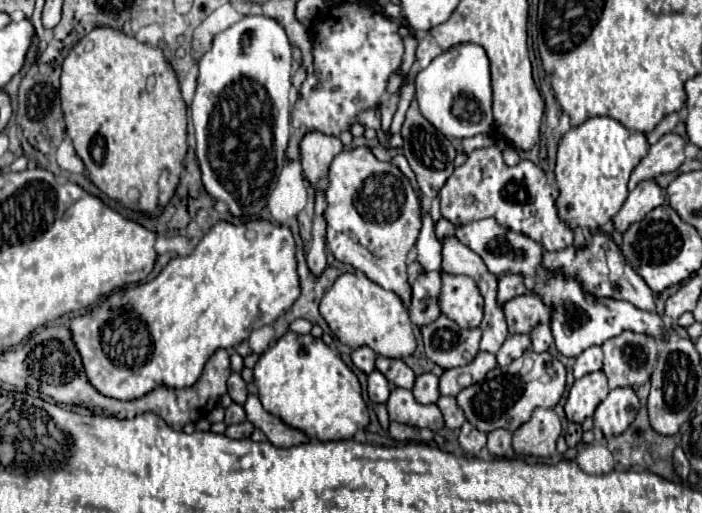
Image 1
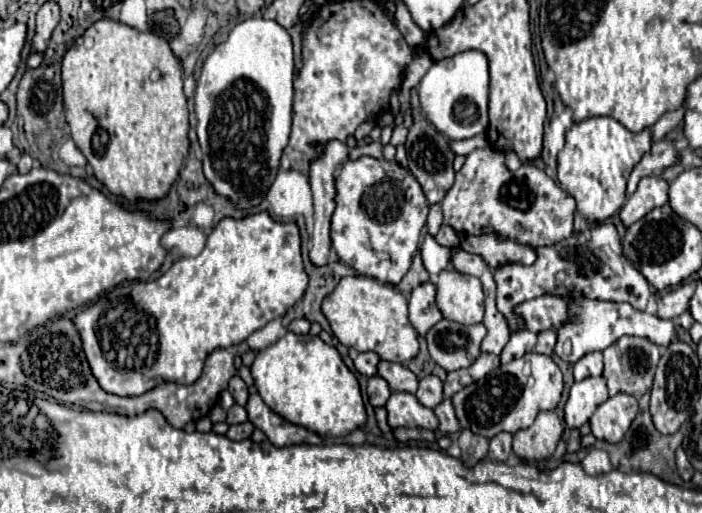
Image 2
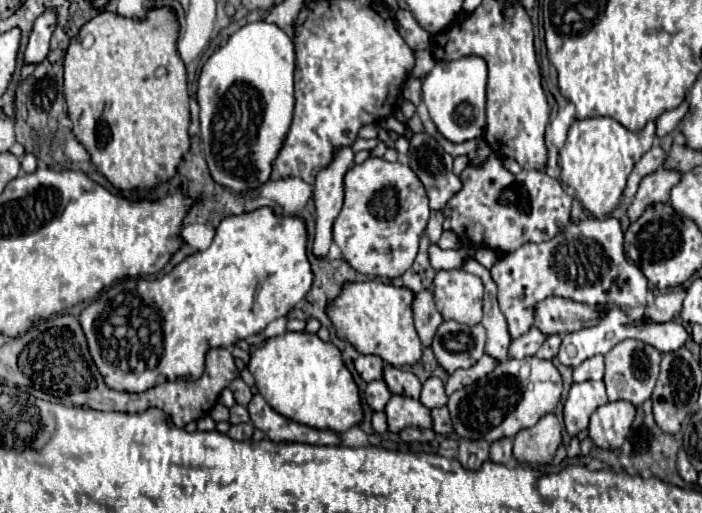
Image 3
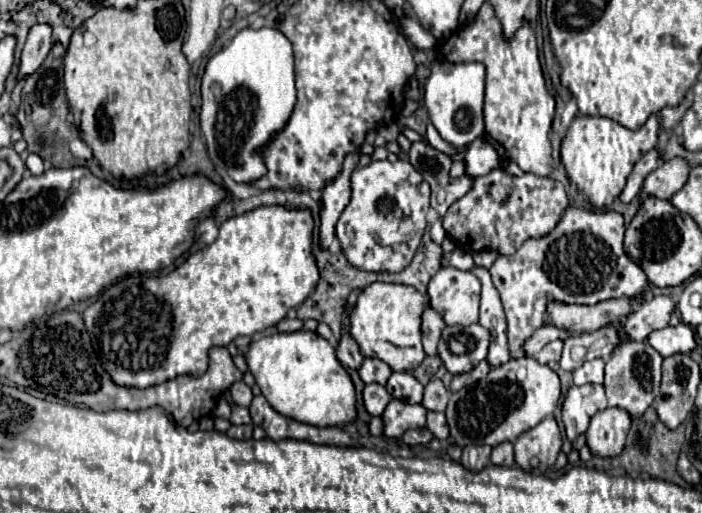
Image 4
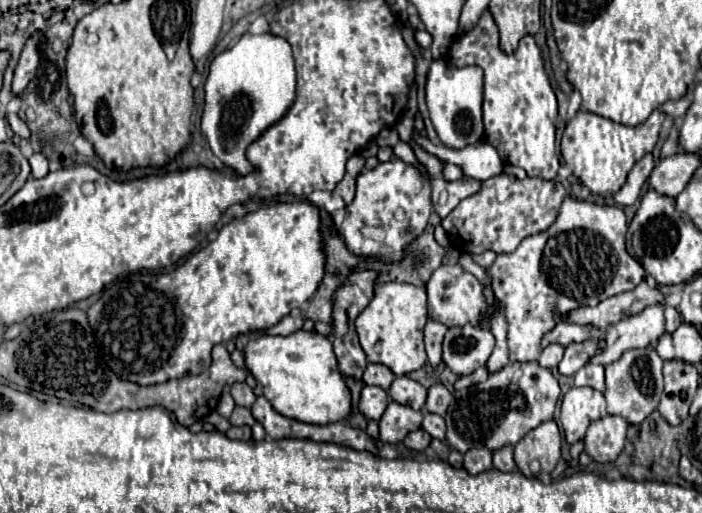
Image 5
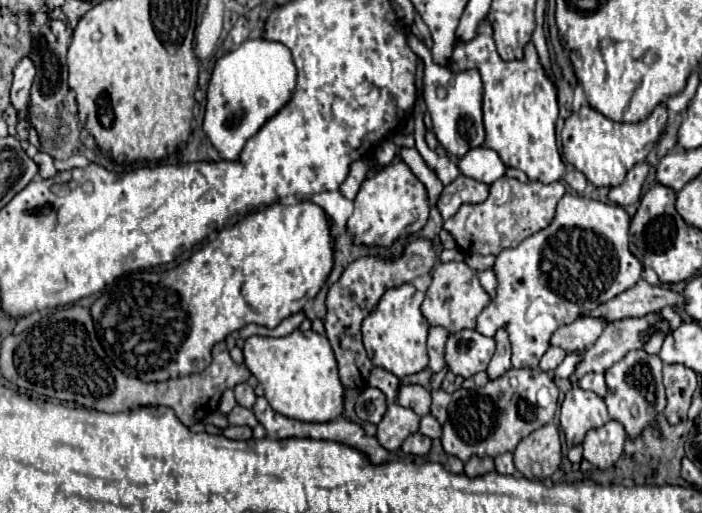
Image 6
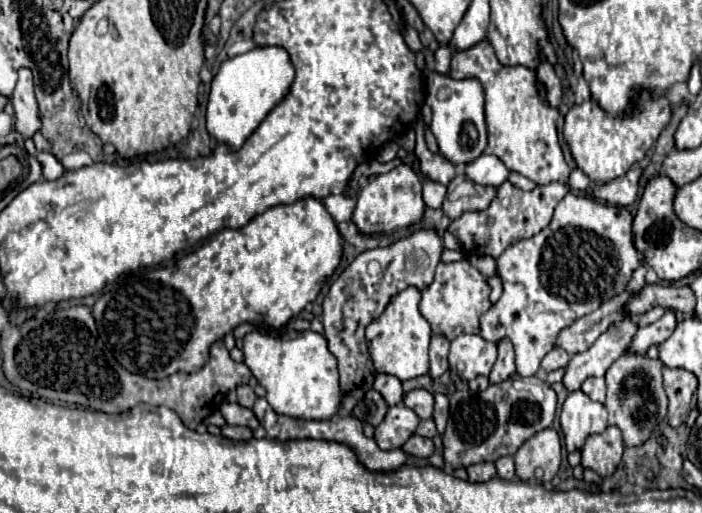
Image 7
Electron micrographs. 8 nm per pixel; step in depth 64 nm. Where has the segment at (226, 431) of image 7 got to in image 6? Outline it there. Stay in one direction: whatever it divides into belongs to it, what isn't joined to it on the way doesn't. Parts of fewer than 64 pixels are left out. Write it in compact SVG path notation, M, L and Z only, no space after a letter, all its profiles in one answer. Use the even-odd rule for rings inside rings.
M228 426L222 434L232 440L250 440L252 438L252 430L248 426Z

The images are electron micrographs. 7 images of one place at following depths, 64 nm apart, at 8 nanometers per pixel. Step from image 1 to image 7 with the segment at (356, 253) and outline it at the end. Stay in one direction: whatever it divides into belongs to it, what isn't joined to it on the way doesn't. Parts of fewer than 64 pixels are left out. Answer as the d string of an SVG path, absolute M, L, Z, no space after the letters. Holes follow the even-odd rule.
M398 164L386 174L378 174L374 180L370 180L356 198L356 208L352 214L352 222L356 228L366 234L376 234L376 224L386 224L388 228L408 228L412 224L418 224L424 216L424 200L422 200L422 182L418 174L408 164Z

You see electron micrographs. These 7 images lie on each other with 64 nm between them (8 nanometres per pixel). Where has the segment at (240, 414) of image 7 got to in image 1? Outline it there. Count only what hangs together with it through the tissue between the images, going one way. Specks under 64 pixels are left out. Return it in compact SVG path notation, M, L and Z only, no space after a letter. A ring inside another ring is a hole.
M232 402L232 404L226 408L226 418L224 418L224 422L230 426L230 424L240 424L240 422L244 422L244 420L246 420L244 408Z

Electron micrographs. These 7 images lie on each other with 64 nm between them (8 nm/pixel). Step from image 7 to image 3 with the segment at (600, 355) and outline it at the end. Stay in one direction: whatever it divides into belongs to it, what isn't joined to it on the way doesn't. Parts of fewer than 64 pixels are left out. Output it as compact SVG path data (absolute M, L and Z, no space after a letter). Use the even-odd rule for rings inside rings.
M676 290L676 292L656 296L654 304L646 306L644 318L650 318L654 322L670 322L670 320L674 320L680 314L684 292L686 290Z

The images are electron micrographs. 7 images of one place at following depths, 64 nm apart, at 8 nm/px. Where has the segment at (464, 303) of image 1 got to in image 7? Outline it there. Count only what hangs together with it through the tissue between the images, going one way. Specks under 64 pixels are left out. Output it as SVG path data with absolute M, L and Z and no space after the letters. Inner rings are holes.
M466 260L450 262L450 264L440 262L436 268L436 274L434 274L434 282L422 292L420 312L432 326L434 334L444 334L448 340L454 340L460 334L478 334L480 332L480 316L492 306L488 296L490 296L490 288L486 284L486 278L474 266L470 266Z

